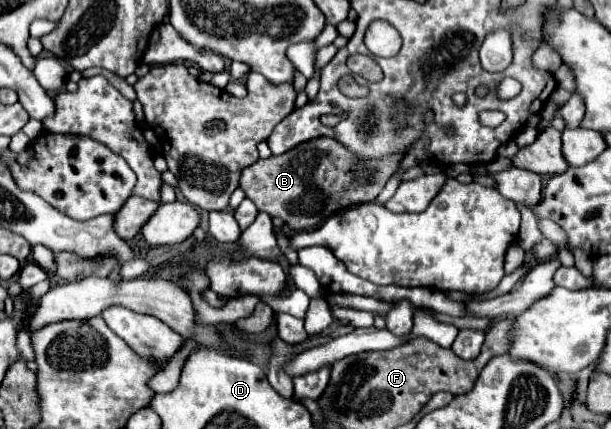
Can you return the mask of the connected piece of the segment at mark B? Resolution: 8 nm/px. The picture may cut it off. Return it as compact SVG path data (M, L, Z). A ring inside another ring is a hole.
M317 137L293 147L283 155L259 159L251 167L243 169L239 187L259 211L283 219L293 231L305 231L321 225L341 209L375 201L389 177L397 171L399 157L399 153L393 153L373 161L359 157L353 159L353 153L339 141L331 137Z

